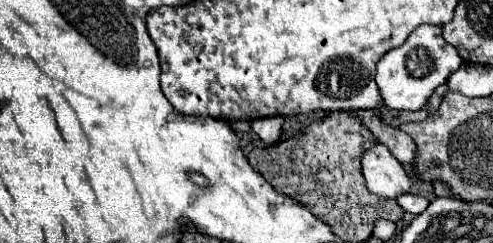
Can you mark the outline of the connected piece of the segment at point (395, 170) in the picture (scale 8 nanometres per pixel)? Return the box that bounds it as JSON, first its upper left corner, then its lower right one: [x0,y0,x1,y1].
[362,144,412,200]

